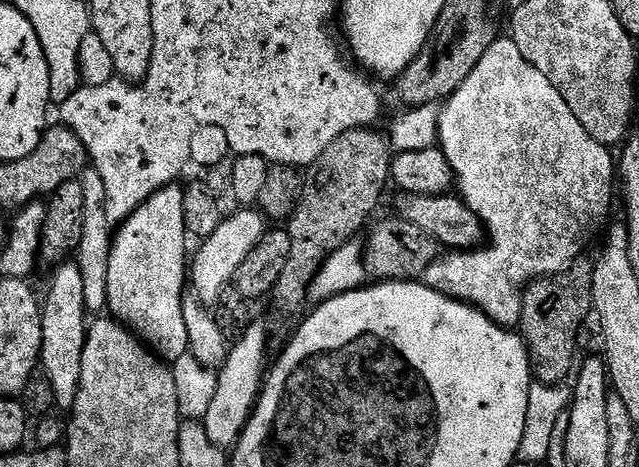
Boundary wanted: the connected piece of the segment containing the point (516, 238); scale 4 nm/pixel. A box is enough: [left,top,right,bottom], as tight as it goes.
[422,37,617,328]

